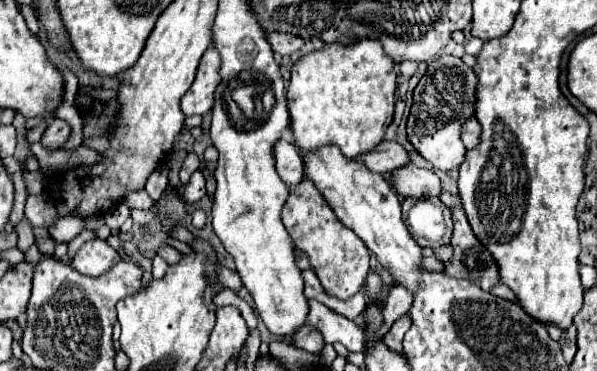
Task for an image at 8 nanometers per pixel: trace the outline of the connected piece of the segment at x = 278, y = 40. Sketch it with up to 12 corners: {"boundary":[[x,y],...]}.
{"boundary":[[268,34],[272,50],[294,54],[304,44],[294,34]]}

